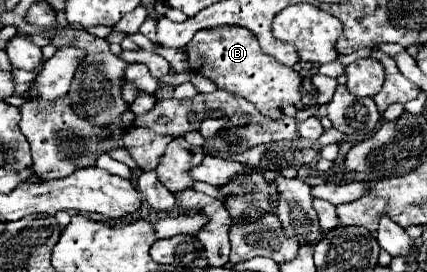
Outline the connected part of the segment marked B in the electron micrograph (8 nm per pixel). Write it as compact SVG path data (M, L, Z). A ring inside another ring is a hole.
M221 25L213 29L201 29L191 43L185 45L189 65L195 73L211 79L217 89L241 95L251 101L267 119L281 119L281 105L297 105L301 101L301 75L291 67L281 65L259 49L259 43L251 31L237 25Z

